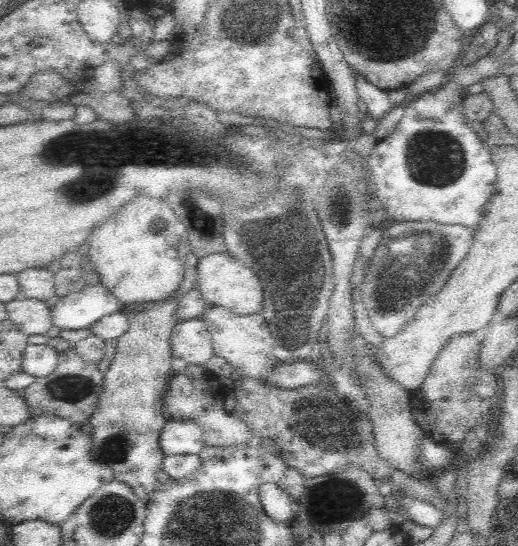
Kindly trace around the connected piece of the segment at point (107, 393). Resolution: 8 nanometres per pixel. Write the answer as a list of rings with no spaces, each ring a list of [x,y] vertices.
[[[173,291],[168,299],[155,304],[125,307],[129,327],[116,342],[114,358],[104,374],[97,405],[88,421],[92,427],[91,454],[100,464],[114,471],[115,480],[129,487],[145,502],[157,489],[155,473],[162,469],[166,455],[160,448],[160,435],[168,422],[164,395],[174,372],[170,335],[177,325],[181,296]]]

